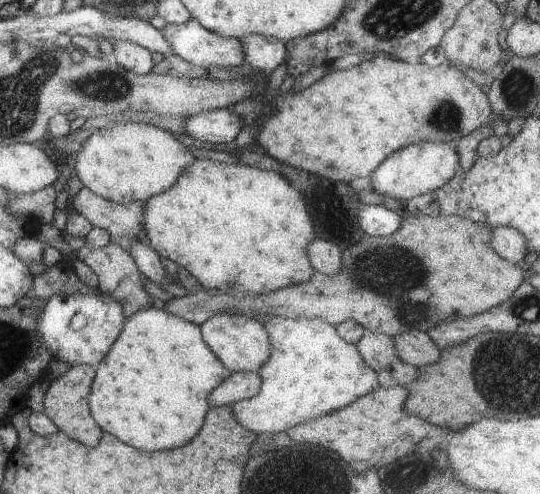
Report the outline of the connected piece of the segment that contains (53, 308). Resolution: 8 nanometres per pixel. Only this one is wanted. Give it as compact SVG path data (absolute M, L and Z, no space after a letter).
M58 294L51 296L38 320L38 340L54 354L54 359L66 364L87 364L96 367L118 338L125 323L120 303L109 294Z

